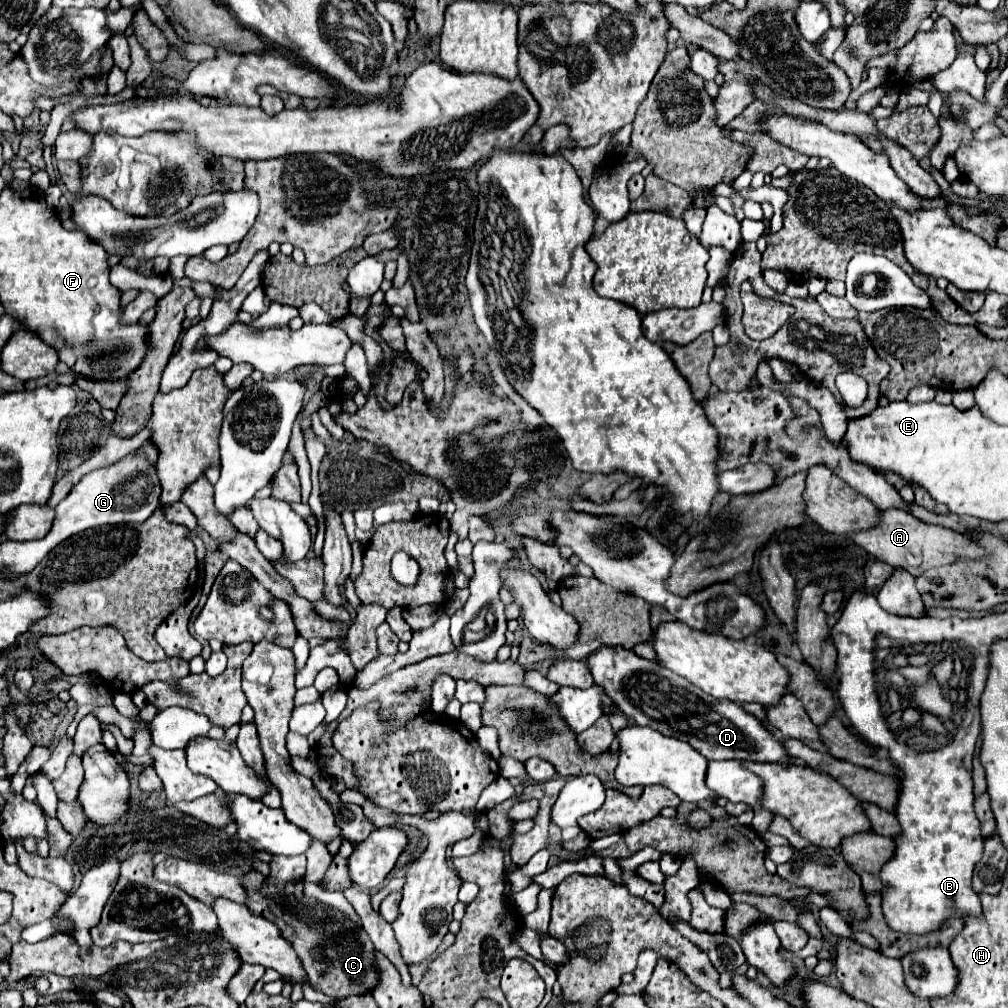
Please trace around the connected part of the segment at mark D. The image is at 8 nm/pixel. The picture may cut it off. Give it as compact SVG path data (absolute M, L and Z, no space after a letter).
M600 646L596 654L586 658L594 682L604 688L614 706L632 722L658 730L660 734L688 742L708 760L752 760L788 764L780 740L776 740L752 714L744 712L736 702L716 700L692 686L688 680L672 674L656 660L636 656L622 646Z

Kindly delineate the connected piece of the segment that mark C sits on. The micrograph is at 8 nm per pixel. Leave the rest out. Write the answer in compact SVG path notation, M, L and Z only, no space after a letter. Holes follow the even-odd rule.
M250 870L244 874L242 884L244 884L244 890L248 892L246 908L252 914L258 914L258 916L274 922L278 926L278 930L284 934L284 938L288 938L292 942L292 946L308 974L310 986L318 992L324 992L326 996L330 996L334 1000L342 1000L352 994L370 992L374 988L374 984L378 982L378 972L374 968L374 944L370 942L366 932L362 938L362 934L360 934L362 930L358 926L354 926L346 914L342 914L340 910L332 910L330 906L326 906L314 898L306 898L302 894L302 882L288 884L282 894L266 898L258 892L262 880L264 880L264 876L256 870ZM318 944L322 944L326 948L326 954L332 960L332 964L318 962L310 956L312 946L318 946Z

